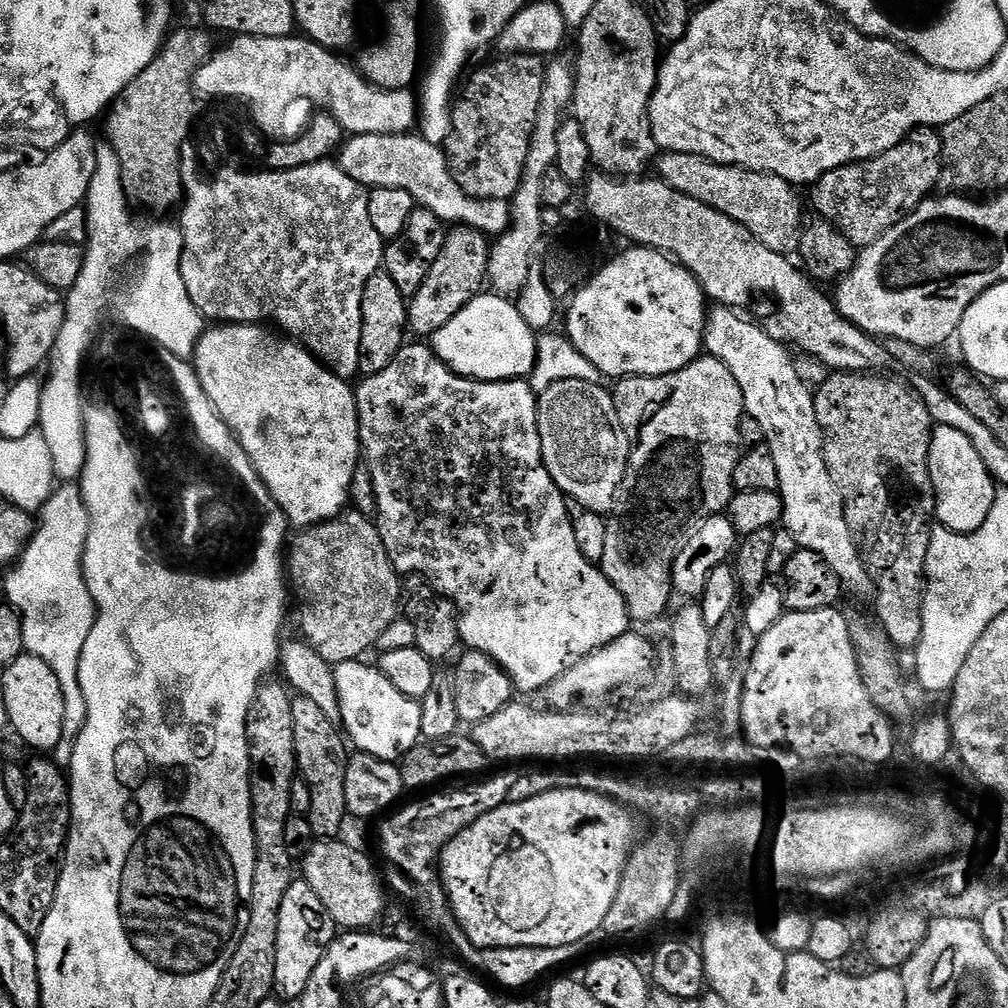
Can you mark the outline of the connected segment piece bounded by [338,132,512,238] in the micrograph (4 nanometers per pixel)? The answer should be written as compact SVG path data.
M422 134L349 135L338 149L338 163L343 172L354 178L354 182L369 190L405 190L414 198L417 207L430 210L447 225L476 228L489 238L500 236L512 226L511 203L498 199L475 199L466 194L450 174L447 151L441 145L429 142Z

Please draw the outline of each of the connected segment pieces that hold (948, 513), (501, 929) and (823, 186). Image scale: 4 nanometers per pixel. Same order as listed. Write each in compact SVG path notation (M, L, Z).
M935 425L928 469L936 491L935 519L952 532L977 532L990 514L998 485L986 470L982 458L978 458L974 442L970 442L962 430L954 430L954 426Z
M554 788L549 792L539 793L536 797L513 799L498 810L490 810L490 814L482 814L482 818L478 818L470 827L463 828L439 853L438 868L440 864L440 876L444 879L445 890L448 891L448 908L460 921L475 948L548 948L581 942L588 934L601 931L606 914L614 906L624 867L638 844L635 818L637 819L625 805L616 803L608 796L581 788Z
M916 128L903 142L881 156L830 170L830 174L811 185L812 204L823 219L836 225L844 239L857 246L867 246L886 234L886 230L893 228L899 220L909 216L922 201L929 199L934 192L932 187L941 183L943 171L944 151L940 132L935 128Z

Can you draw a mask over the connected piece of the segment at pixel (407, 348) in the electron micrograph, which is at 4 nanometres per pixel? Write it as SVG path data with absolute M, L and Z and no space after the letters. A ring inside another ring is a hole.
M416 342L420 344L405 343L398 355L394 358L394 362L390 362L390 366L386 366L386 370L382 370L373 376L364 376L361 384L355 385L356 409L358 410L358 418L360 419L360 447L362 449L363 459L373 475L374 490L377 491L377 510L378 527L380 537L386 546L386 554L390 558L390 562L396 567L397 572L407 574L409 572L417 572L422 574L432 583L433 588L445 600L453 600L456 603L456 613L460 615L460 639L465 649L481 652L486 654L494 662L498 662L498 666L502 666L502 670L512 680L513 689L517 693L520 692L536 692L543 693L547 684L554 682L558 678L562 678L562 674L566 674L566 670L570 670L578 662L582 662L584 658L595 652L596 649L606 646L610 642L614 642L618 638L622 638L633 627L634 621L628 614L628 607L622 598L622 594L618 594L618 590L614 586L614 582L610 582L610 578L606 578L603 568L597 566L593 561L584 557L584 554L578 546L578 538L574 538L574 526L572 520L568 516L569 501L566 499L559 486L554 482L554 478L550 478L550 474L544 465L542 458L542 438L538 434L538 414L536 413L536 401L538 396L533 392L531 385L527 379L519 380L469 380L466 376L459 376L453 372L439 356L436 355L436 349L424 342Z

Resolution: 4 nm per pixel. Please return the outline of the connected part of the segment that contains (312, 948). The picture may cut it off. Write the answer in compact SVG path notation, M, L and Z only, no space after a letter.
M293 879L290 890L286 890L286 898L282 898L282 910L278 910L278 954L274 954L274 992L281 1001L299 1001L306 986L310 986L310 978L314 978L314 970L318 970L318 962L322 962L324 951L329 948L338 935L338 929L326 906L322 906L322 898L310 890L310 886L302 879Z

